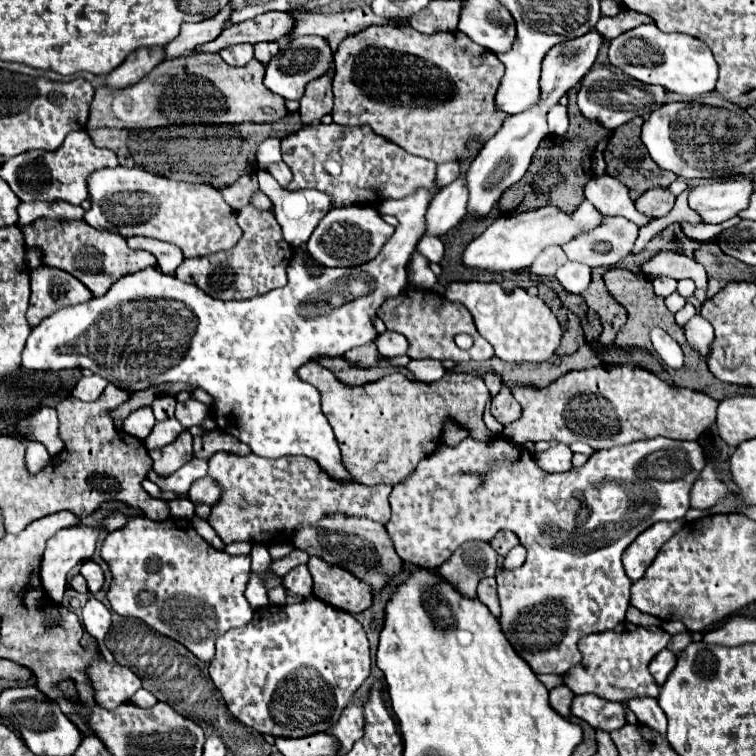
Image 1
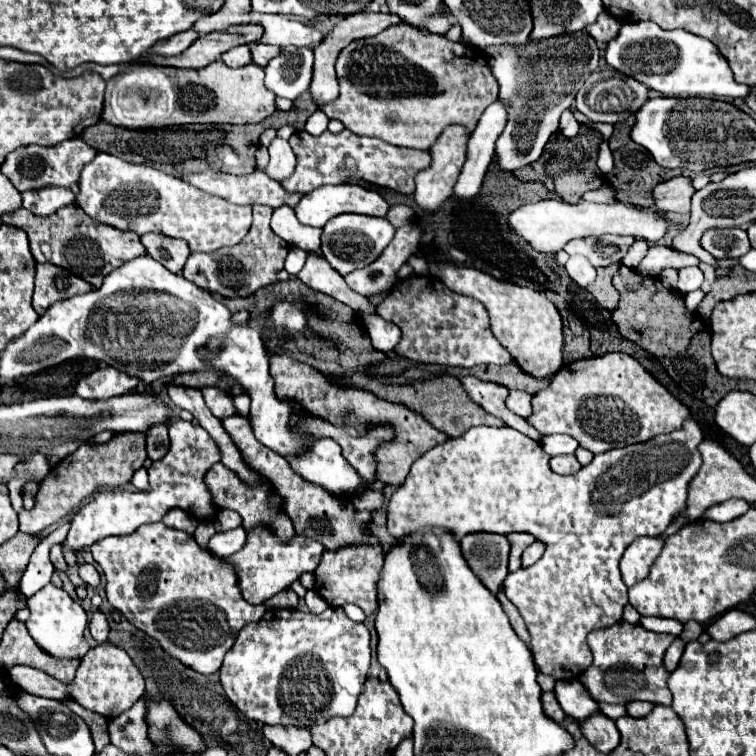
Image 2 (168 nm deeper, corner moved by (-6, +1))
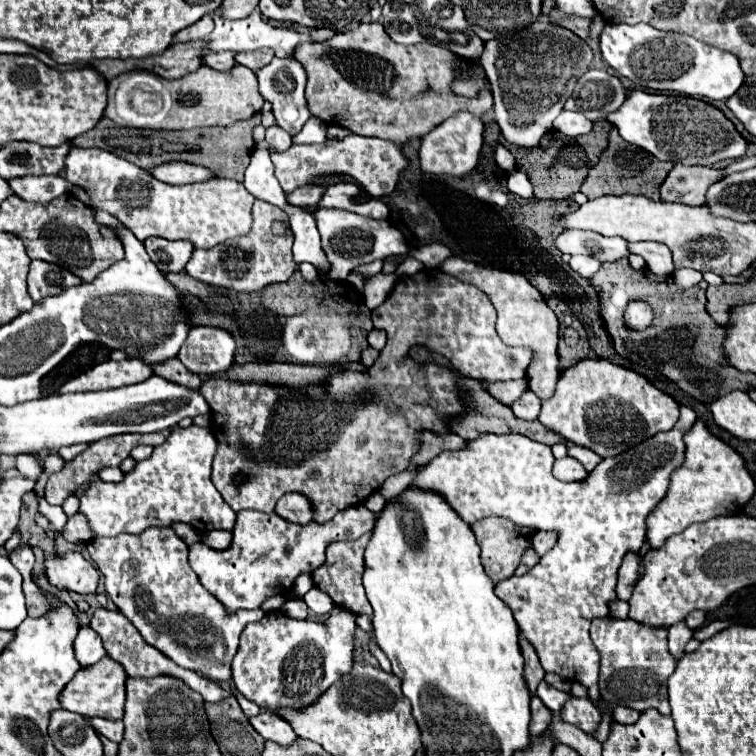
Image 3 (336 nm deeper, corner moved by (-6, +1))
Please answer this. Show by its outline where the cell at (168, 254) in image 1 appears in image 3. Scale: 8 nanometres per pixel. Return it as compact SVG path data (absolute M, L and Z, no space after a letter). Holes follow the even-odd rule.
M159 237L145 239L145 251L163 273L181 273L193 255L193 243L167 241Z

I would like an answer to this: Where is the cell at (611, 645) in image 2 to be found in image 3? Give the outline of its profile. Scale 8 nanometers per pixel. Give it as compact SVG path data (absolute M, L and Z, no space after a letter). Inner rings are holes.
M603 617L591 621L591 639L601 655L599 691L605 703L625 705L639 713L657 709L659 713L669 715L667 679L675 671L677 661L667 651L667 629L651 629L631 619Z

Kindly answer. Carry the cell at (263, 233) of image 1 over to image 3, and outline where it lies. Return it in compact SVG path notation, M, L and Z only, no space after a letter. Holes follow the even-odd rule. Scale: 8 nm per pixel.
M255 201L251 231L247 235L227 239L227 243L219 243L219 247L213 247L213 249L195 249L185 271L191 277L217 287L237 289L237 291L259 291L271 283L287 281L293 275L293 271L297 269L297 263L293 261L291 245L293 245L293 233L289 229L287 213L271 203ZM275 221L287 223L285 235L273 235L271 225Z

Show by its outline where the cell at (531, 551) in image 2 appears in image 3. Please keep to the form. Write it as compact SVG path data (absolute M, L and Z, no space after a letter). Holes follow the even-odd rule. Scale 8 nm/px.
M537 531L533 537L533 549L539 555L545 555L557 543L557 531Z

